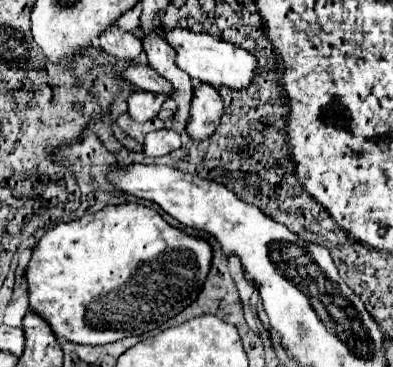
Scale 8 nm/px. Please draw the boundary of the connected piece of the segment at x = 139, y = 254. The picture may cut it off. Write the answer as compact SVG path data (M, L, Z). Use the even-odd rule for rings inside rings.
M133 202L109 206L79 220L57 224L37 242L25 272L29 308L51 326L59 342L111 344L127 336L153 332L187 308L201 290L209 260L211 246L205 240L169 226L153 208Z

